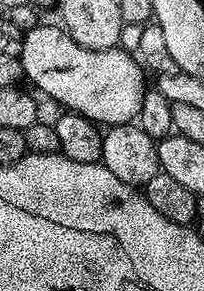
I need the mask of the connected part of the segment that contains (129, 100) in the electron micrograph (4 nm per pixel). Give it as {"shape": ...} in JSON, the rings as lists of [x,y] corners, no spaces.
{"shape":[[[40,23],[35,29],[25,30],[23,37],[26,38],[20,50],[25,80],[30,80],[39,94],[47,93],[52,100],[59,101],[63,110],[84,115],[98,122],[99,126],[133,122],[141,111],[148,88],[143,66],[133,56],[130,58],[122,47],[80,47],[65,29],[54,25]]]}

